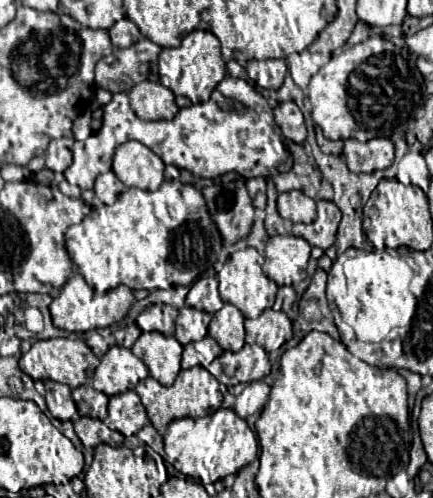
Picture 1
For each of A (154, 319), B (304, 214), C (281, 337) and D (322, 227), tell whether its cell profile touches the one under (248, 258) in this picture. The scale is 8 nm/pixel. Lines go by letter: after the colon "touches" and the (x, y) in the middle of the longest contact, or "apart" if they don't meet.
A: apart
B: apart
C: touches (259, 315)
D: apart

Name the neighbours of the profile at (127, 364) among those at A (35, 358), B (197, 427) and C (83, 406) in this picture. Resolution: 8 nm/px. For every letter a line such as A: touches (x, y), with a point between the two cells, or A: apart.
A: touches (94, 370)
B: apart
C: touches (98, 391)

